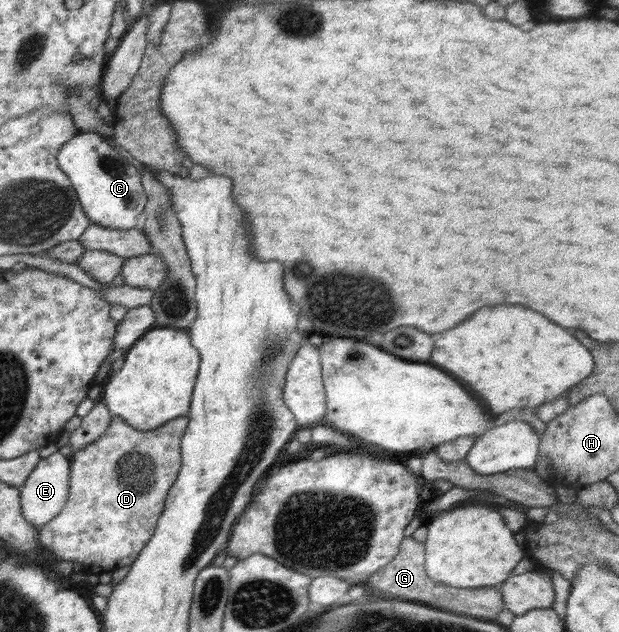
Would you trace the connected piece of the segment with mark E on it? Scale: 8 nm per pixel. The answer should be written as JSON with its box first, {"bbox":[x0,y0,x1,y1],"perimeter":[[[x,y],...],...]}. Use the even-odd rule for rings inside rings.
{"bbox":[21,451,70,527],"perimeter":[[[59,451],[40,459],[37,466],[30,472],[21,489],[22,515],[31,524],[42,527],[53,520],[63,508],[69,496],[70,457],[63,456]]]}

